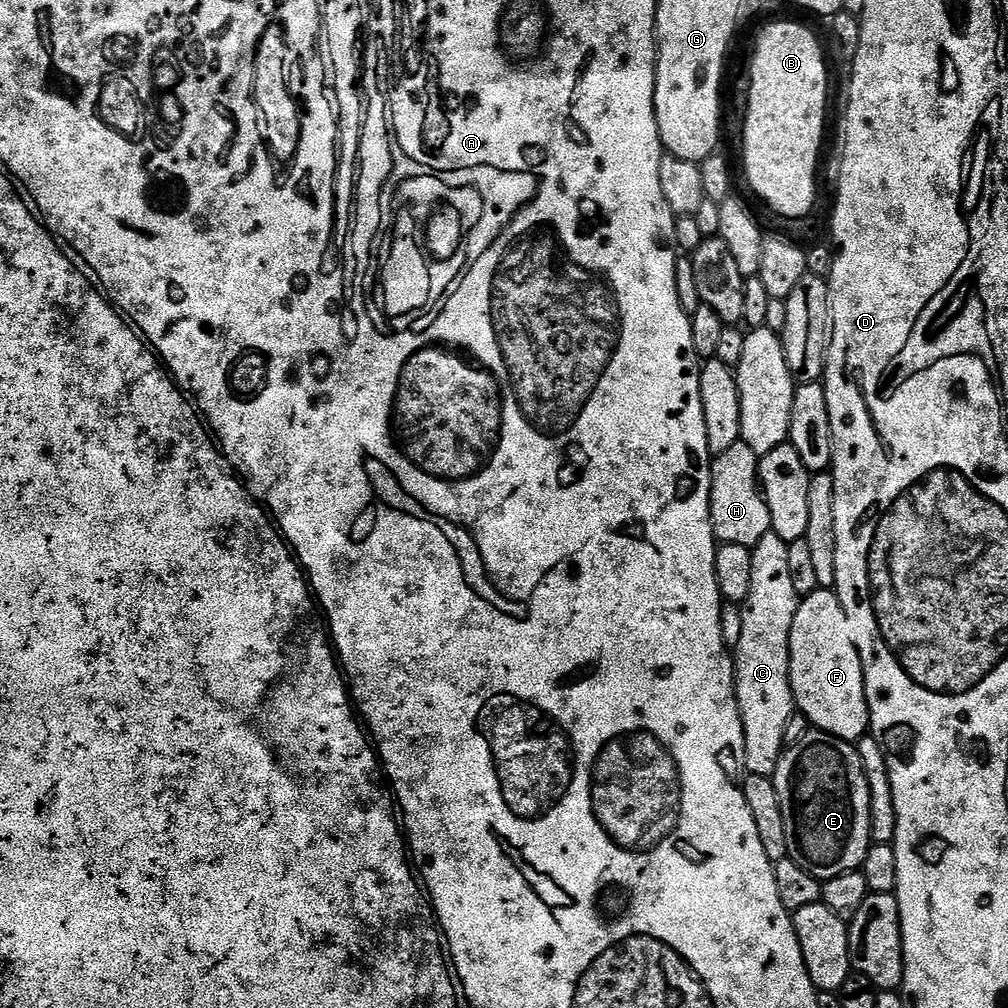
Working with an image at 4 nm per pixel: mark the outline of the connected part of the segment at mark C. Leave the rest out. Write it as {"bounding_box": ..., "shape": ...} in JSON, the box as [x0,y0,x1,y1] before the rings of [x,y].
{"bounding_box":[734,532,802,777],"shape":[[[767,532],[752,549],[752,581],[750,594],[744,599],[740,612],[740,637],[734,644],[736,666],[736,701],[740,703],[740,717],[744,723],[744,763],[743,767],[754,776],[775,777],[780,753],[784,751],[783,735],[794,711],[792,683],[788,677],[790,662],[790,630],[794,626],[794,614],[802,597],[794,590],[790,578],[790,554],[788,543],[778,534]]]}

